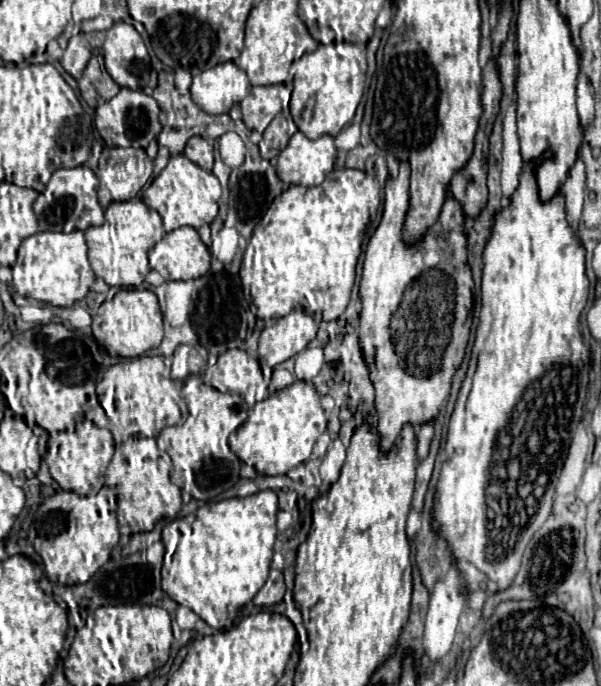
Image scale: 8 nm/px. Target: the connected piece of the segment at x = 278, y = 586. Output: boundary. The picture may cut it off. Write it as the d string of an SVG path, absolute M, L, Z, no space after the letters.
M270 570L270 576L268 576L268 582L260 588L260 592L254 596L254 604L256 606L274 606L282 600L284 596L284 578L282 578L282 572L280 570Z

